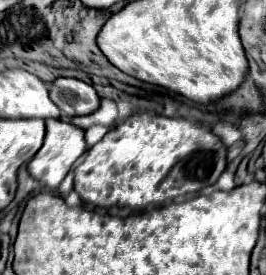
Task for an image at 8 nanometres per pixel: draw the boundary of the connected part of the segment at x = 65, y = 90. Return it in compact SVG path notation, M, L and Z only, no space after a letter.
M69 77L55 79L51 83L49 95L53 103L69 117L91 115L93 111L99 109L99 103L101 103L97 91L91 85Z

